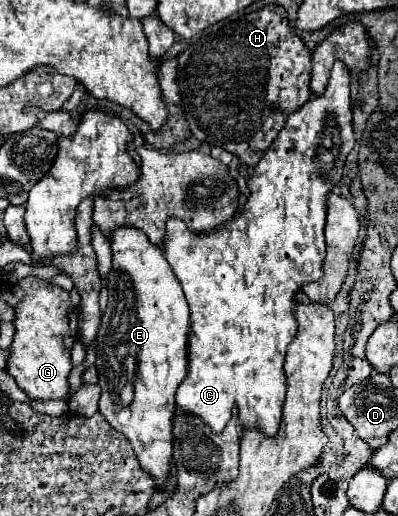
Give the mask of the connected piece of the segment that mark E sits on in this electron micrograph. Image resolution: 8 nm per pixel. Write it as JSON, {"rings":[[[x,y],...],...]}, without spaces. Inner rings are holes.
{"rings":[[[130,226],[116,228],[112,234],[112,270],[108,272],[108,294],[108,308],[98,330],[96,370],[98,384],[102,388],[100,414],[110,422],[112,428],[128,438],[138,464],[154,478],[156,490],[164,490],[172,462],[172,420],[176,410],[176,390],[182,384],[182,378],[186,378],[188,370],[188,304],[174,272],[166,262],[164,250],[160,246],[154,246],[146,238],[146,234]],[[126,384],[134,386],[134,398],[130,404],[124,404],[120,400],[120,392]]]}

